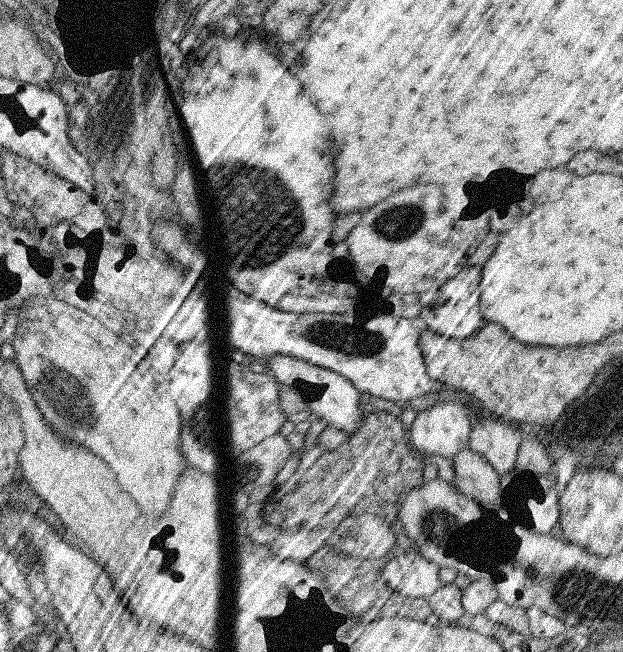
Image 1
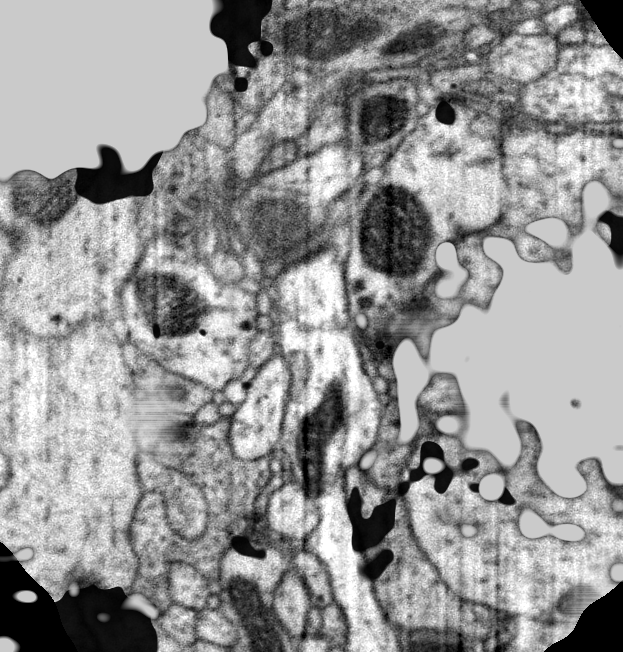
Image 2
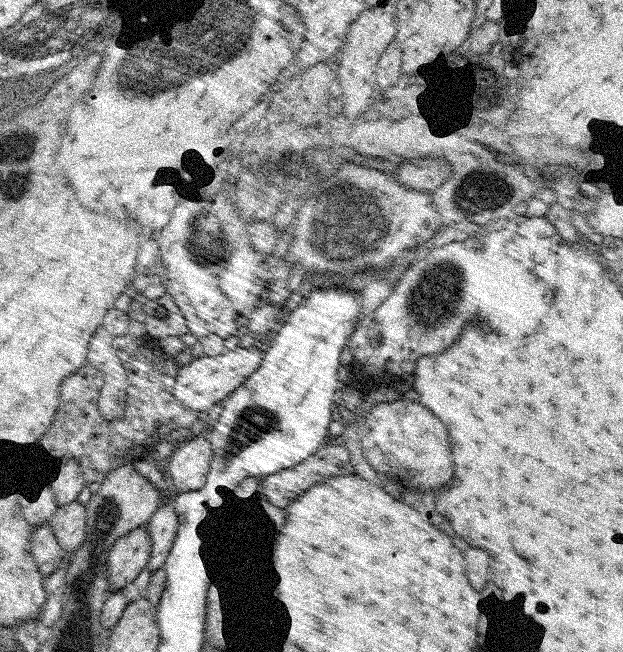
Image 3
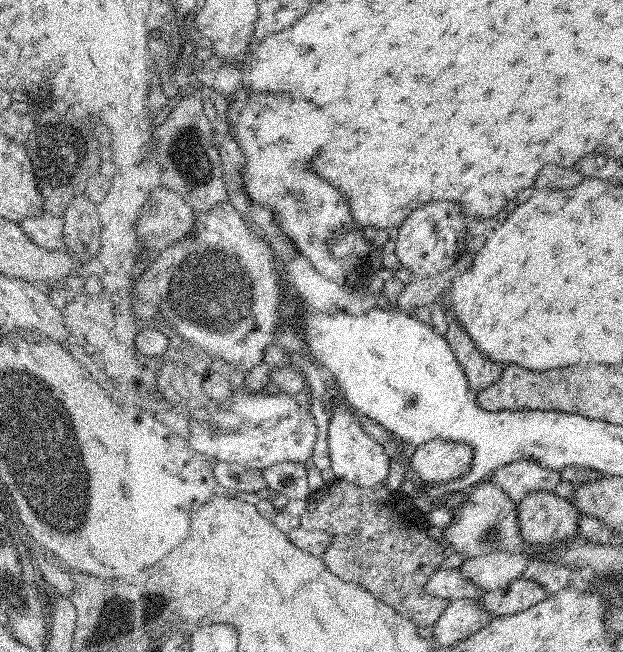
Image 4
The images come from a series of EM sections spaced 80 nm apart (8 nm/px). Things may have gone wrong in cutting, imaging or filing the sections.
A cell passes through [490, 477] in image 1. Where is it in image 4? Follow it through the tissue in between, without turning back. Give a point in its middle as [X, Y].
[546, 520]

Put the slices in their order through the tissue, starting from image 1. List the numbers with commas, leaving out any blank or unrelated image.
1, 2, 3, 4

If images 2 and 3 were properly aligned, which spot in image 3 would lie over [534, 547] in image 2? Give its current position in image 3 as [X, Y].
[391, 635]

